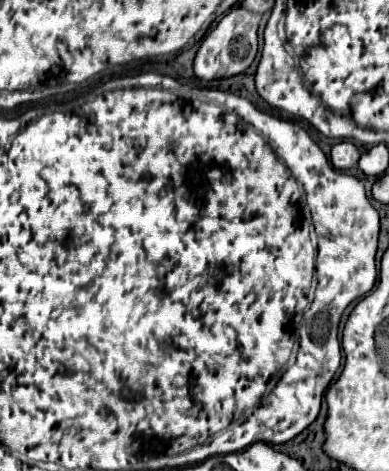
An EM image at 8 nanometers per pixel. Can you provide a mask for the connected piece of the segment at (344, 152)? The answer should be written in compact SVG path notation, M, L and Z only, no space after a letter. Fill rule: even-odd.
M338 142L338 144L332 146L330 158L332 158L334 168L348 170L348 168L352 168L352 166L358 164L360 152L358 152L358 148L352 142Z

